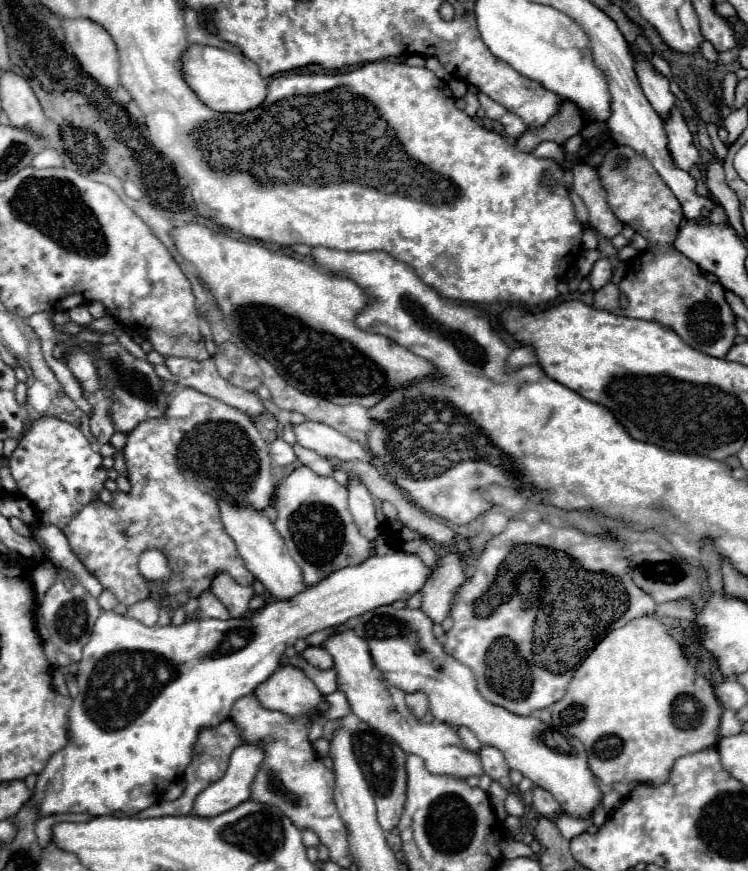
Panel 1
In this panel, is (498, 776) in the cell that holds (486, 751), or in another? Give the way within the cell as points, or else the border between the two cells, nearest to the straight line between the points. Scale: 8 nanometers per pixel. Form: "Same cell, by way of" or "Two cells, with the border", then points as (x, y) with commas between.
Same cell, by way of (501, 769)

